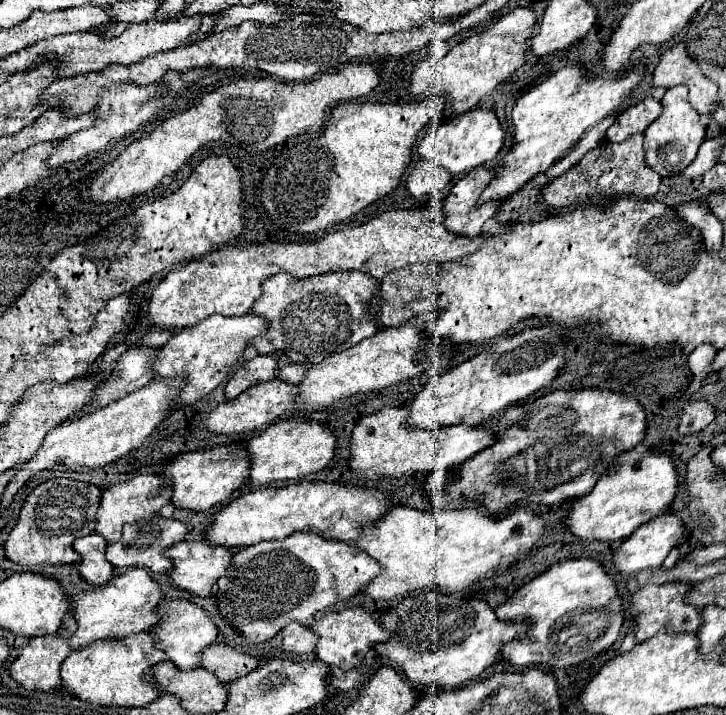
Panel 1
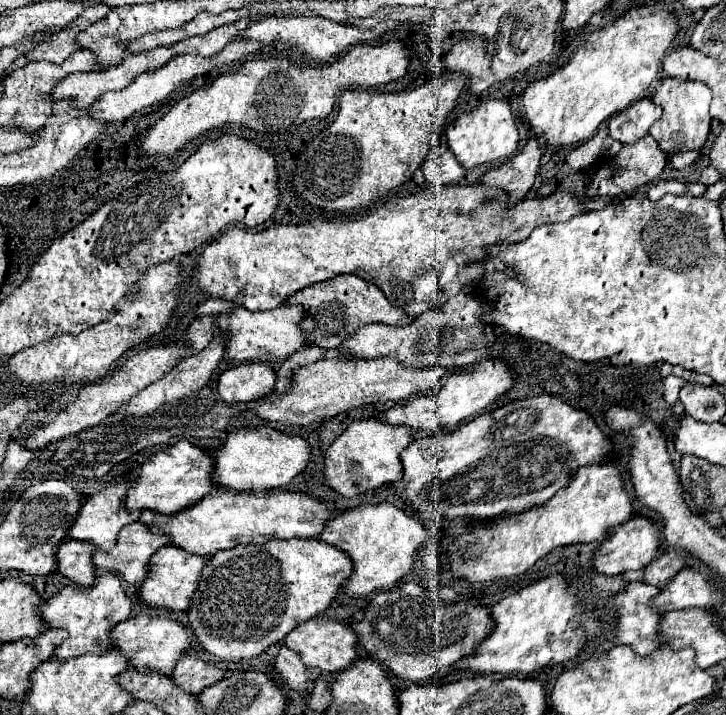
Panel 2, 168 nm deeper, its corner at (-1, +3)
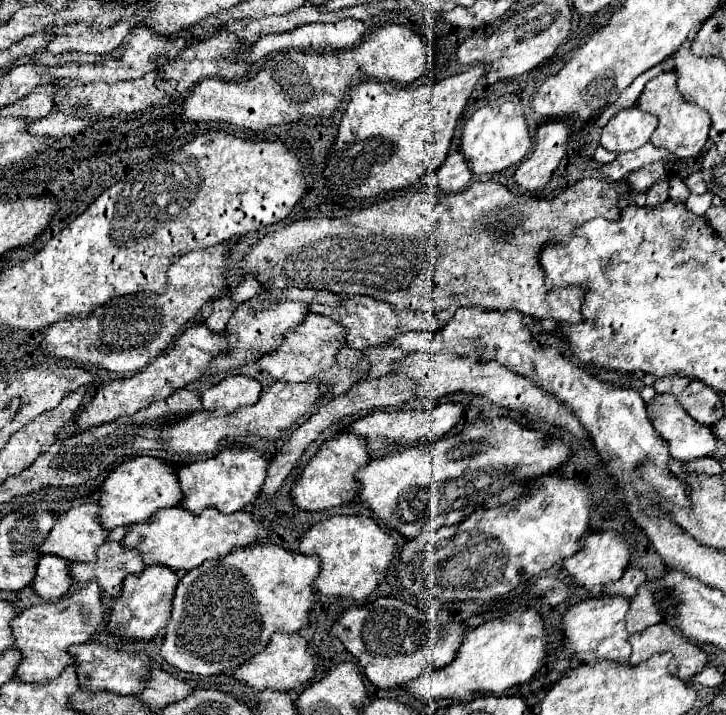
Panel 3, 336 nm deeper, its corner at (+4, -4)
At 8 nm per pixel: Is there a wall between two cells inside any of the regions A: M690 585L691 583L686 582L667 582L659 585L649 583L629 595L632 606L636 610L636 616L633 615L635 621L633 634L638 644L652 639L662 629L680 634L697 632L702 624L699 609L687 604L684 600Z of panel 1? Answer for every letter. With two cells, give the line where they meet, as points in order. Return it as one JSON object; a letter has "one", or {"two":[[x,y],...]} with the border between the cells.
{"A":"one"}

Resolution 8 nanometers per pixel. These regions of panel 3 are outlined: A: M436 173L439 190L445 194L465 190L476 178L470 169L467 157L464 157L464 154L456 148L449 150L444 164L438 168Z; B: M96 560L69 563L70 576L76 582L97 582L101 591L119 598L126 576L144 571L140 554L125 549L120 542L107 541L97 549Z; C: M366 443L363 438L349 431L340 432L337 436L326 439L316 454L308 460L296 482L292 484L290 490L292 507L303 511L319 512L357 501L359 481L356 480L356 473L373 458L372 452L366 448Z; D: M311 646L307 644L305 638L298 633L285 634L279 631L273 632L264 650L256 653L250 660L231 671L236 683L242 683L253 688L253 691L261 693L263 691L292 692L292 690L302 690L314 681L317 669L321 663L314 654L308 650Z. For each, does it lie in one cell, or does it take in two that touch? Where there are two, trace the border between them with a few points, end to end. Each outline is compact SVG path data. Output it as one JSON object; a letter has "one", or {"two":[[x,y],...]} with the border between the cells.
{"A":"one","B":"one","C":"one","D":"one"}

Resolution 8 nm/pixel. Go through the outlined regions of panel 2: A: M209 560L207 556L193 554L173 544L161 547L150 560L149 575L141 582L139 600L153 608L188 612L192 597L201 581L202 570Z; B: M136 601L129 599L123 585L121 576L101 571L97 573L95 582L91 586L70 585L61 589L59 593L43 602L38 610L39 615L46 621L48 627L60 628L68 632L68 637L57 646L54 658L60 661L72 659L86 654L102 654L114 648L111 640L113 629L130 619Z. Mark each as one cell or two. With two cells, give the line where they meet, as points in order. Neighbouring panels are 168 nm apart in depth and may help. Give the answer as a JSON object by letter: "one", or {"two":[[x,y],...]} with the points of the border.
{"A":"one","B":"one"}

